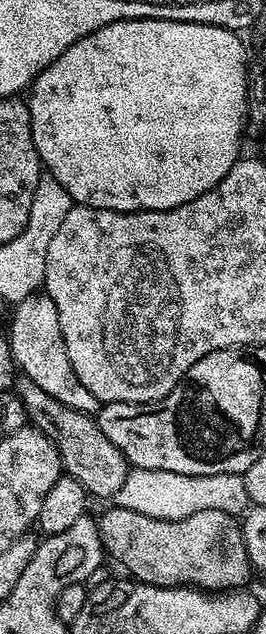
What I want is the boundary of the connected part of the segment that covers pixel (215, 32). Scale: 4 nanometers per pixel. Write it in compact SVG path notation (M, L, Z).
M142 17L136 21L114 21L97 31L93 31L89 35L85 35L81 39L77 39L77 43L73 43L69 47L69 51L65 51L65 55L61 55L49 67L42 69L29 86L31 97L29 96L29 100L27 101L27 109L31 113L33 143L37 147L37 155L39 156L42 168L53 179L57 179L57 183L61 183L61 187L65 187L65 191L69 191L74 204L88 205L94 209L108 209L109 211L117 211L118 213L141 213L144 211L176 209L193 199L197 199L201 195L205 195L205 191L217 187L217 183L221 183L221 179L225 179L225 175L229 175L229 171L241 157L239 144L243 141L243 129L245 133L245 122L247 119L247 70L249 68L249 60L247 61L247 53L243 50L243 41L239 37L242 36L236 30L223 29L220 25L202 25L196 21L162 21L161 19Z

